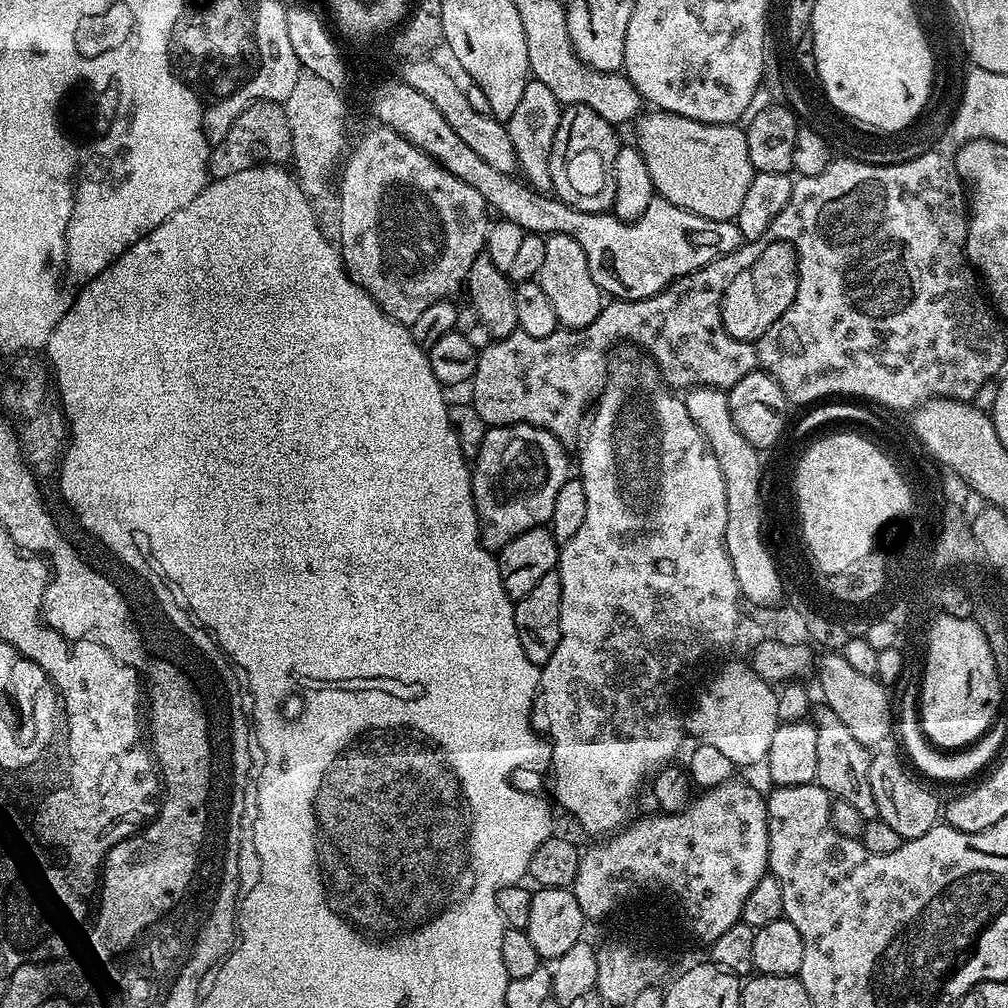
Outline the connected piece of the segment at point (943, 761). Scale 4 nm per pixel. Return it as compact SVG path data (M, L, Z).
M905 653L903 658L903 670L899 676L894 690L898 692L896 697L896 732L900 734L900 746L913 766L913 769L919 774L924 774L929 781L938 780L940 782L962 782L971 781L978 772L983 773L998 757L999 751L1003 751L1006 746L1002 740L1006 724L1000 720L1000 724L994 724L986 734L977 737L977 740L959 750L943 750L931 744L920 724L919 715L919 693L920 681L916 675L917 669L921 663L914 656Z

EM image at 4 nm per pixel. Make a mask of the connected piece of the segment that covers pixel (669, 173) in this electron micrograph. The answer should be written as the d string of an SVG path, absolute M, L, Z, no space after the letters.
M648 110L635 121L636 140L634 147L646 158L646 170L650 170L650 178L656 187L656 196L661 200L670 202L687 212L698 214L702 218L711 220L730 220L735 221L738 210L742 210L742 201L746 198L746 190L750 190L750 182L755 178L757 171L752 167L750 150L747 149L747 134L739 123L735 124L707 124L706 122L694 122L694 118L682 118L673 112L662 112L659 110Z

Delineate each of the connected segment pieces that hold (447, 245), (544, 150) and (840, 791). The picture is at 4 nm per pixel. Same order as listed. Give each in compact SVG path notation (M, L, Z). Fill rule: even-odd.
M376 132L360 145L348 165L346 177L340 177L340 240L338 247L344 266L377 300L388 316L411 325L434 302L461 291L468 279L474 258L484 252L484 239L490 223L490 208L482 195L448 173L434 159L407 141L396 139L390 132Z
M529 79L526 90L522 90L522 99L518 101L514 114L506 121L510 142L514 142L514 154L519 171L526 176L527 183L533 190L549 193L552 189L550 178L550 154L554 146L554 134L558 134L558 122L562 105L558 98L542 82Z
M823 702L811 709L810 722L818 734L818 770L815 783L821 784L828 795L836 800L850 802L850 806L854 806L854 810L862 814L864 821L877 819L874 790L870 787L870 762L873 753L869 745L858 742L854 733L842 723L842 718L838 718L838 714L834 714L834 710L830 710Z

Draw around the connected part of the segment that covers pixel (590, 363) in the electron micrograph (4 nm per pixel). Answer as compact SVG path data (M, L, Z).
M609 299L601 307L598 318L594 318L592 325L583 329L582 336L585 336L585 340L576 341L572 336L575 335L558 330L546 338L530 338L530 334L517 330L508 336L493 339L488 342L492 344L486 345L485 348L481 347L476 373L470 381L470 403L474 410L478 410L482 422L494 428L501 428L507 424L533 424L554 434L554 438L558 438L561 444L575 445L581 439L582 425L585 423L590 405L608 381L610 355L608 356L607 350L604 349L608 340L623 340L636 346L636 334L632 334L632 300Z

